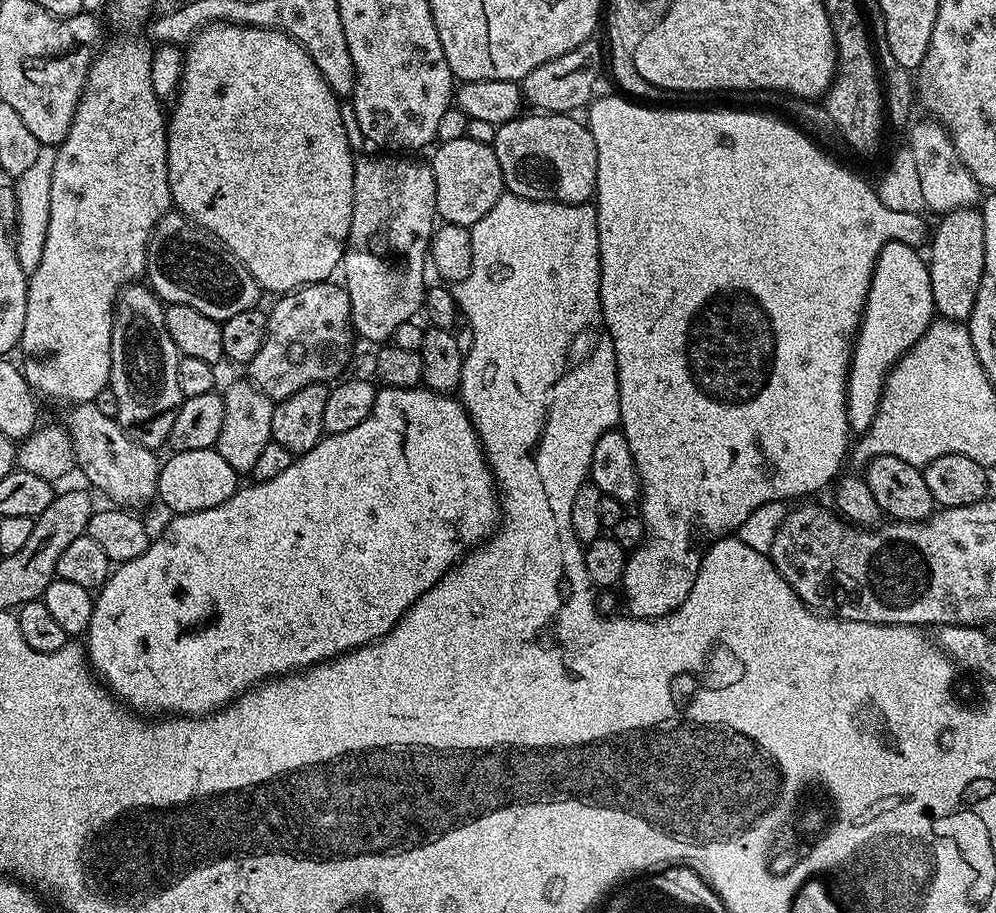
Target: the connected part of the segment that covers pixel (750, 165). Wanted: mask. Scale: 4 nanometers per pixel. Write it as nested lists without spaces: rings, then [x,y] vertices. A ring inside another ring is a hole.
[[[624,94],[616,96],[600,96],[587,105],[586,123],[590,134],[594,138],[594,146],[598,150],[598,174],[596,175],[596,190],[594,193],[594,203],[596,206],[596,225],[598,226],[598,250],[600,251],[600,309],[604,315],[604,329],[610,334],[614,342],[614,358],[616,359],[616,369],[618,370],[618,394],[620,395],[620,422],[619,427],[624,433],[624,437],[630,442],[630,454],[634,454],[634,466],[640,476],[640,498],[638,501],[638,515],[644,522],[647,532],[644,540],[637,548],[630,552],[624,571],[622,589],[622,600],[628,603],[626,609],[629,617],[637,620],[657,620],[660,616],[670,614],[690,594],[694,586],[694,578],[698,578],[700,563],[704,561],[704,553],[709,544],[714,540],[719,540],[729,534],[735,533],[750,514],[760,506],[775,500],[790,502],[794,496],[796,498],[806,498],[810,492],[820,492],[824,487],[827,489],[841,475],[840,467],[844,464],[844,456],[849,455],[850,429],[848,426],[848,362],[850,359],[850,349],[855,337],[857,328],[860,327],[860,318],[864,315],[864,303],[870,290],[870,282],[874,274],[874,266],[882,246],[888,244],[889,240],[899,240],[901,242],[917,242],[916,240],[927,241],[930,236],[930,224],[918,212],[899,212],[890,210],[878,198],[875,187],[867,184],[856,172],[851,172],[848,168],[843,168],[832,156],[827,156],[818,145],[811,139],[809,133],[800,131],[795,123],[781,118],[776,114],[769,114],[764,110],[705,110],[695,106],[688,108],[656,108],[660,106],[649,106],[644,102],[637,102]]]

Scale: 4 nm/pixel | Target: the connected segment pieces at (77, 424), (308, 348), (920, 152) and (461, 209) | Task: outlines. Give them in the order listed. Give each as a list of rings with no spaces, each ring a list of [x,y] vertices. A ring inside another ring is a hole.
[[[95,403],[74,404],[67,411],[66,427],[72,434],[74,464],[93,484],[91,487],[104,496],[113,496],[116,502],[129,500],[132,504],[144,504],[147,500],[155,501],[161,466],[161,461],[156,460],[157,453],[136,440],[129,440],[128,433],[120,429],[113,417],[102,414]]]
[[[332,283],[296,288],[281,295],[277,299],[280,301],[268,312],[266,342],[262,342],[262,350],[258,350],[247,364],[246,372],[249,372],[251,383],[262,389],[273,402],[290,398],[290,394],[302,390],[307,384],[335,381],[352,356],[354,331],[350,298],[344,286]]]
[[[932,118],[915,121],[908,130],[907,147],[913,155],[917,167],[918,179],[921,180],[922,196],[925,207],[936,214],[951,212],[956,208],[971,207],[980,198],[980,185],[962,162],[944,125]]]
[[[467,135],[457,140],[445,140],[439,147],[430,158],[439,219],[446,224],[461,224],[463,228],[471,229],[506,192],[496,152],[491,143],[484,141],[483,144]]]

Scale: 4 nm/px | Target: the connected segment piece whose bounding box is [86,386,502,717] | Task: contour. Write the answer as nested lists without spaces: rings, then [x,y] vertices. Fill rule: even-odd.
[[[423,386],[418,388],[386,388],[381,387],[374,398],[372,413],[358,426],[350,430],[342,430],[342,434],[328,434],[320,439],[309,452],[301,452],[293,459],[287,470],[282,474],[275,475],[269,480],[257,480],[248,482],[248,485],[237,487],[236,492],[226,502],[214,506],[210,510],[198,510],[197,512],[185,512],[171,517],[172,521],[160,532],[160,537],[153,539],[146,551],[138,554],[138,558],[130,558],[130,562],[115,565],[111,569],[108,580],[95,593],[92,605],[94,614],[90,614],[90,626],[86,633],[86,655],[89,665],[97,677],[110,689],[117,701],[123,702],[137,714],[156,714],[152,712],[164,712],[160,714],[175,714],[177,716],[207,716],[210,712],[219,712],[227,704],[231,704],[237,696],[243,696],[245,692],[256,687],[257,684],[271,680],[278,676],[286,676],[306,668],[313,668],[315,664],[323,664],[326,660],[332,660],[335,656],[341,656],[343,652],[353,652],[363,644],[370,644],[385,636],[394,625],[401,620],[434,585],[443,578],[451,568],[457,567],[461,559],[468,555],[478,544],[484,543],[498,527],[498,521],[502,513],[500,511],[500,496],[496,486],[496,479],[492,477],[492,469],[488,466],[488,460],[484,457],[484,448],[480,444],[480,436],[474,430],[471,418],[464,409],[463,403],[455,395],[442,392],[432,392]]]

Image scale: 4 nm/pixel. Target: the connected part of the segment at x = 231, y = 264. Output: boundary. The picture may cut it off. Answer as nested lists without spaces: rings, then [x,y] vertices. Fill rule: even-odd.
[[[175,210],[163,216],[148,239],[146,280],[161,301],[190,306],[221,322],[241,310],[257,307],[256,299],[262,296],[250,270],[230,249]]]

